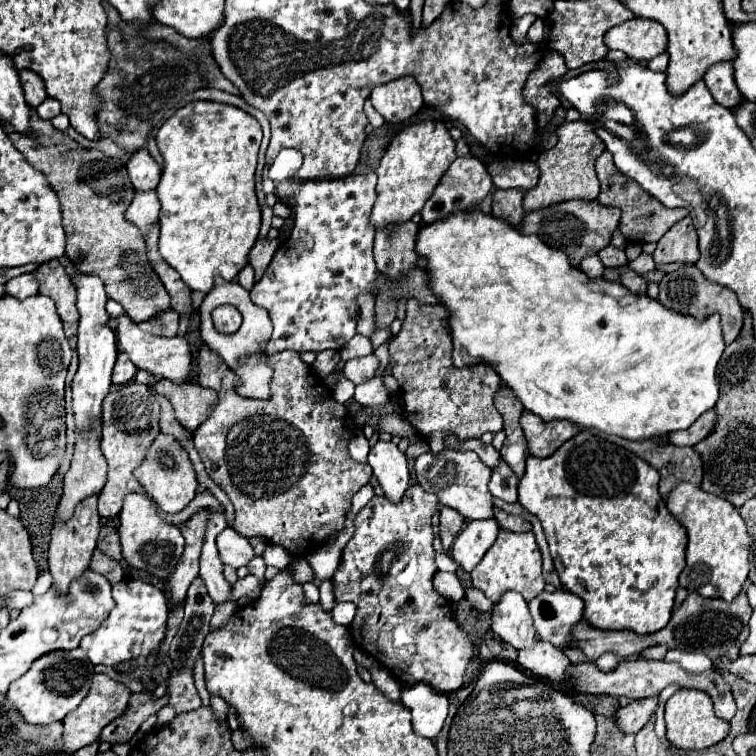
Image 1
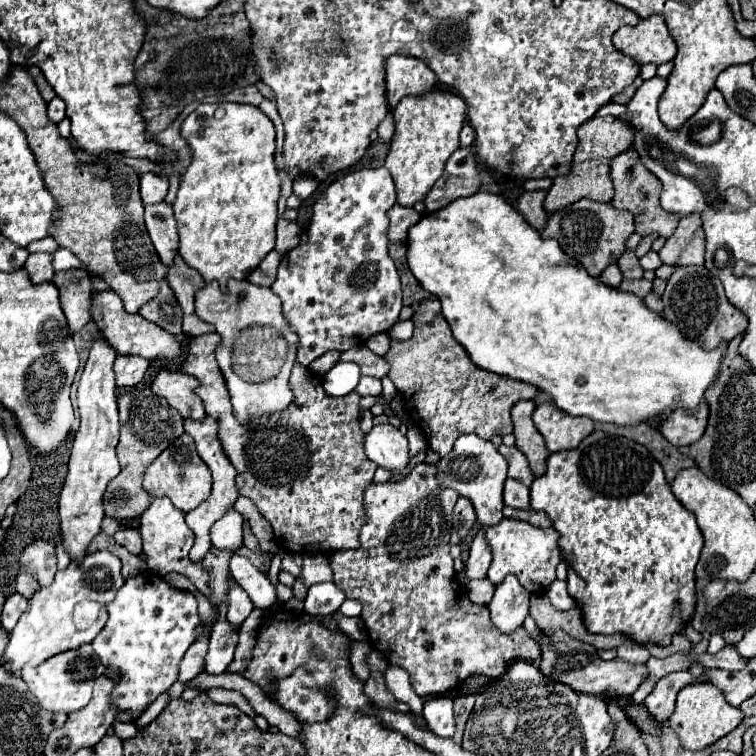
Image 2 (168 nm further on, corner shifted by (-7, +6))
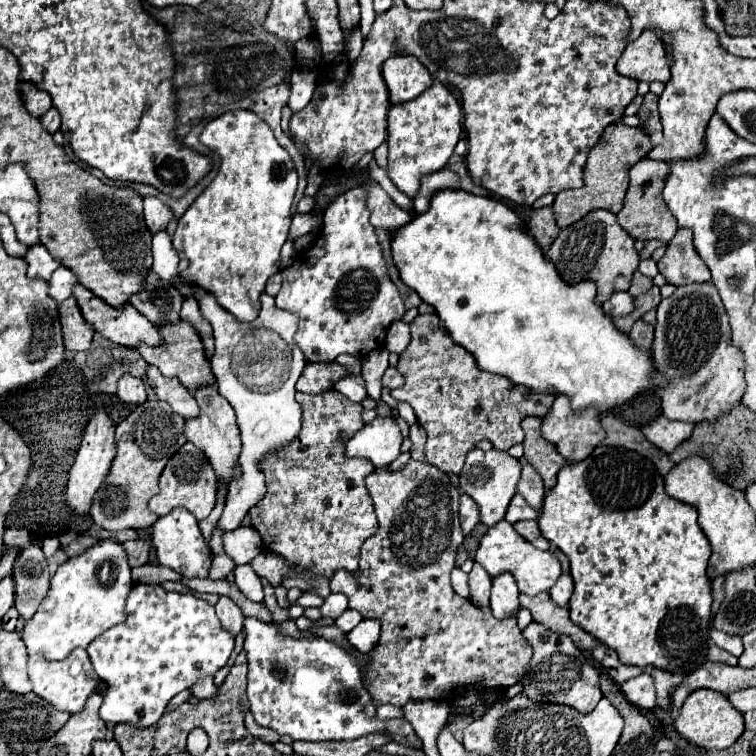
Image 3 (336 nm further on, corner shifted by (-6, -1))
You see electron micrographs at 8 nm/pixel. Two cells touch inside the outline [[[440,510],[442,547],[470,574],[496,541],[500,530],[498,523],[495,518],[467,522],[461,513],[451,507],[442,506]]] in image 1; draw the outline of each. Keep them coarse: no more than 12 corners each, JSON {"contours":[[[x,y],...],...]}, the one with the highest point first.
{"contours":[[[442,506],[439,530],[447,552],[467,524],[461,513]],[[495,518],[467,522],[451,557],[470,574],[496,541]]]}

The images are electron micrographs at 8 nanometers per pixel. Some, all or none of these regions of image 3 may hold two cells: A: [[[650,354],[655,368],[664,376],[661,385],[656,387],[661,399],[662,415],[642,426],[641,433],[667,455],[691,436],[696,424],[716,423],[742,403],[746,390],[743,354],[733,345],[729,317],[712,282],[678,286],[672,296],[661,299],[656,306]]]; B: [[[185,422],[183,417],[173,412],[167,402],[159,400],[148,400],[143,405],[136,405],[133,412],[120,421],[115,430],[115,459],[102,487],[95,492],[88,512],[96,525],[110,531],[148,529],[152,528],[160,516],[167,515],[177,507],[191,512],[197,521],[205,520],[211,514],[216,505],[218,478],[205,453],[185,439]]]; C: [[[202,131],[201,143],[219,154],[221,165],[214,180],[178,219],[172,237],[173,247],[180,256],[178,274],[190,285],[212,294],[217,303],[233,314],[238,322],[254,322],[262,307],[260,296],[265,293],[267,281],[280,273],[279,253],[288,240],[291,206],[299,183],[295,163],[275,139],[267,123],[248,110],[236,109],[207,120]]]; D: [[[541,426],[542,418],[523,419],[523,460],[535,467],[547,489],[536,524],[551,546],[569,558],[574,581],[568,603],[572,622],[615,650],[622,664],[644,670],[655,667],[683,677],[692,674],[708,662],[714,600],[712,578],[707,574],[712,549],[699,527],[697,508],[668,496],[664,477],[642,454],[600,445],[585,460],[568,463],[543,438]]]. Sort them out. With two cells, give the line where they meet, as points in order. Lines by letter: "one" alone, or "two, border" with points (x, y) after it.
A: two, border (662, 415), (678, 419), (694, 425)
B: two, border (187, 441), (166, 462), (158, 479), (159, 490), (148, 502), (147, 506), (159, 516)
C: one
D: two, border (567, 462), (557, 473), (555, 484), (547, 490)

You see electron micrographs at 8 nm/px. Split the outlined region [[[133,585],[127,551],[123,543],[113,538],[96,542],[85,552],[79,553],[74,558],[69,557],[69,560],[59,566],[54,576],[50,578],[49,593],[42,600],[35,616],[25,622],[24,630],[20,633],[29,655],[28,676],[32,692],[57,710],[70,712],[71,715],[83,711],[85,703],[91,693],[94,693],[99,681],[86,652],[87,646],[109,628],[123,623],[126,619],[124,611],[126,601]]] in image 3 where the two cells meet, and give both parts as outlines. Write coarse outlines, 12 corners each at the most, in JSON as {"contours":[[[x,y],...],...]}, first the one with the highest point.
{"contours":[[[123,543],[63,562],[20,633],[66,659],[122,624],[133,587]],[[86,649],[30,655],[32,692],[71,715],[99,681]]]}

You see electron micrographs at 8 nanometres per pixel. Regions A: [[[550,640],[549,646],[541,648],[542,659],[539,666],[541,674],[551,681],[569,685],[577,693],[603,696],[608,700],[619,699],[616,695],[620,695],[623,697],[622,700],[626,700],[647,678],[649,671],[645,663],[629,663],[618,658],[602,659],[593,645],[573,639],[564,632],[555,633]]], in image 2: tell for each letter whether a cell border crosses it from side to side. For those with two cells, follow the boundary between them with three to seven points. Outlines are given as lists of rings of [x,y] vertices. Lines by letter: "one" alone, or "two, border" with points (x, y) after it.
A: one

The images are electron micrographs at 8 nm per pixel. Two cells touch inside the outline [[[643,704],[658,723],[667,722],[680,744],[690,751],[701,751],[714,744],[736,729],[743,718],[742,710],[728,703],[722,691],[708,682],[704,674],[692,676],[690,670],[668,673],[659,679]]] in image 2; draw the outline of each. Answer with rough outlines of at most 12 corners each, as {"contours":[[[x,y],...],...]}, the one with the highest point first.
{"contours":[[[690,670],[668,673],[644,699],[658,723],[667,722],[679,691],[706,680]],[[706,680],[679,691],[667,725],[701,751],[736,729],[742,710]]]}

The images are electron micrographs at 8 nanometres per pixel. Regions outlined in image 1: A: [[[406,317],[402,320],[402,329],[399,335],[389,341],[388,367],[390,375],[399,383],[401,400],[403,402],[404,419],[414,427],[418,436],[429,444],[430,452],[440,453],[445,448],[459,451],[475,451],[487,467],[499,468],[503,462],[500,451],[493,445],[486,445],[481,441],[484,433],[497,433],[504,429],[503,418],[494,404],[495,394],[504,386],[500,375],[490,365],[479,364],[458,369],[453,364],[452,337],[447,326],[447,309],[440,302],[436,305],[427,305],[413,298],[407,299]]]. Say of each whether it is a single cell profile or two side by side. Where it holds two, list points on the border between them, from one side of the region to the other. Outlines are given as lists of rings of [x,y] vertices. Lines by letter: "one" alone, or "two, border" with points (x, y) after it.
A: two, border (479, 439), (467, 438), (463, 442), (458, 442), (450, 436), (446, 440), (448, 447)

